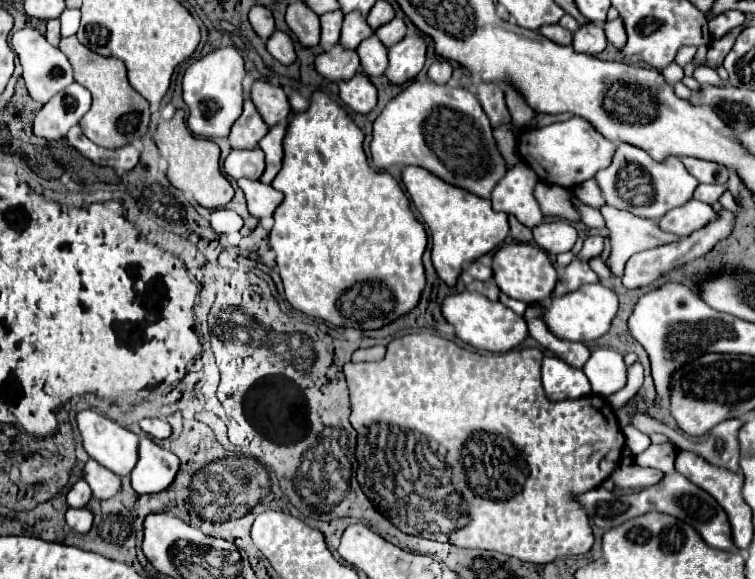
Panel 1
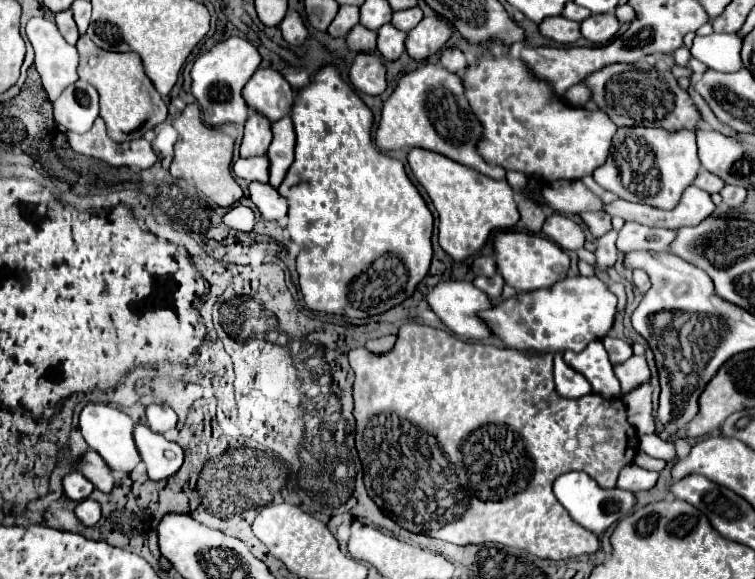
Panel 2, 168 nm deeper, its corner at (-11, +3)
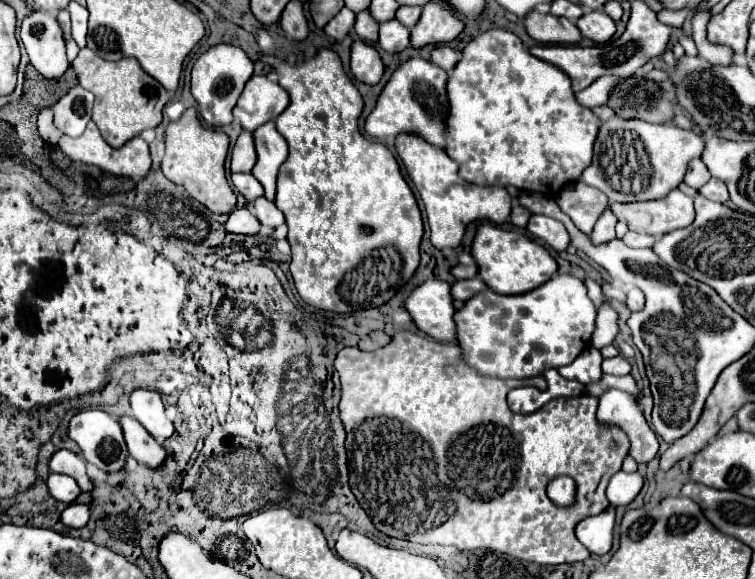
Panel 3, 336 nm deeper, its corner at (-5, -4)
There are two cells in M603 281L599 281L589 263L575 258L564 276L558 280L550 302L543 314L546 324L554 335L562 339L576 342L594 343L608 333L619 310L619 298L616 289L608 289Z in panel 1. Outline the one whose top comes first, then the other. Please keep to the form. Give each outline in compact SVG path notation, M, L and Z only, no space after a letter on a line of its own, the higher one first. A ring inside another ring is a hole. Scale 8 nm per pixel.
M575 258L568 267L564 276L558 280L552 296L561 296L573 293L582 285L597 283L599 279L586 261Z
M603 281L582 285L573 293L551 296L543 314L546 324L554 335L576 342L594 343L608 333L619 310L619 298L616 289L608 289Z

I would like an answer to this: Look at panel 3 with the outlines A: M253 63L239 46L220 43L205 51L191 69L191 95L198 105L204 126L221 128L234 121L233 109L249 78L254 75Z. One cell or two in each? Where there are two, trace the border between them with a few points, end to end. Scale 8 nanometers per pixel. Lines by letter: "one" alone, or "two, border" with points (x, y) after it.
A: one

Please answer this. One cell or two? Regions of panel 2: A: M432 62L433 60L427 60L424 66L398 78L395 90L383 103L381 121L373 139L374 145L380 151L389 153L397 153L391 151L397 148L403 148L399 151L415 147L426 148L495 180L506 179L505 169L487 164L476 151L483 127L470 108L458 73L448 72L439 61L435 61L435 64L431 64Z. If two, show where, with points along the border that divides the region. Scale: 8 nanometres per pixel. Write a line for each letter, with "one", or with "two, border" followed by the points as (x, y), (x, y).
A: one

